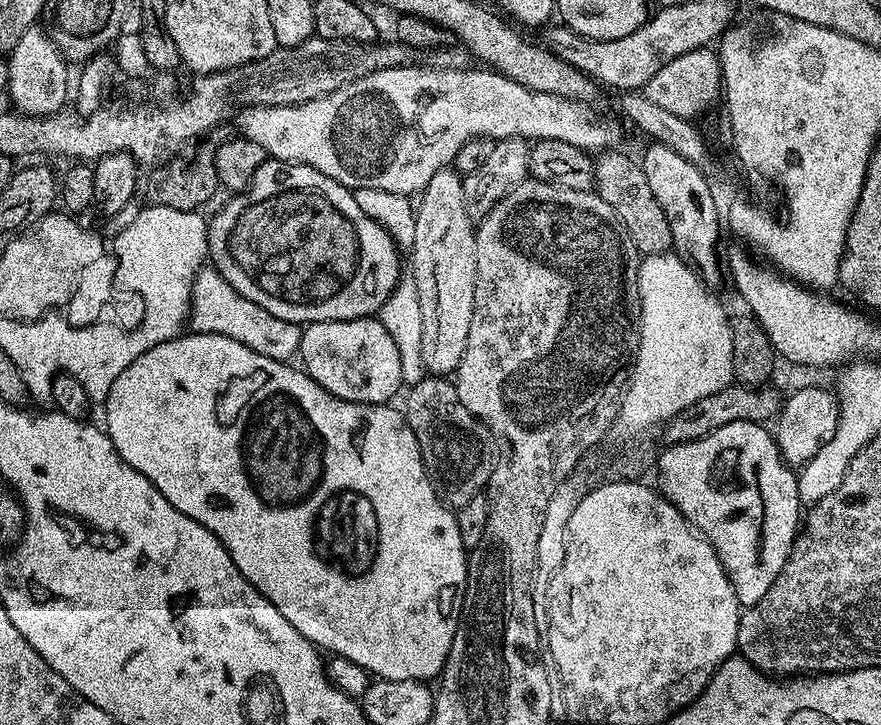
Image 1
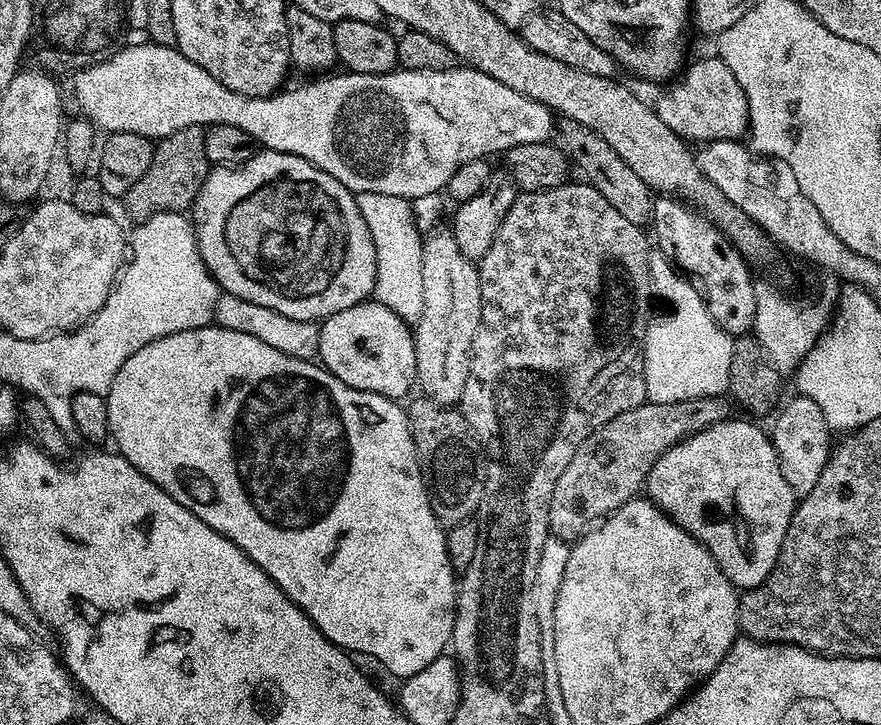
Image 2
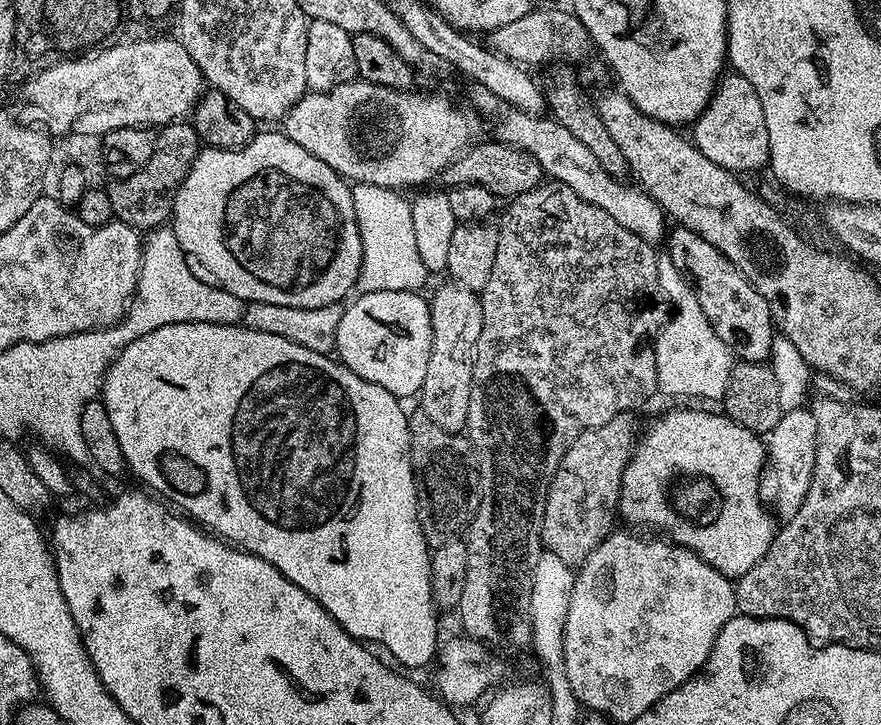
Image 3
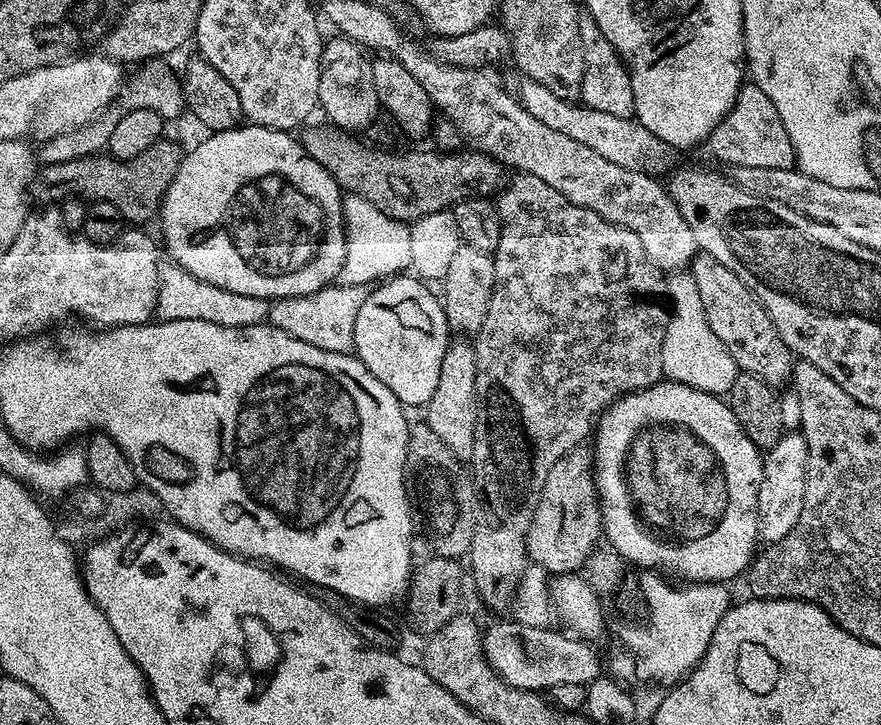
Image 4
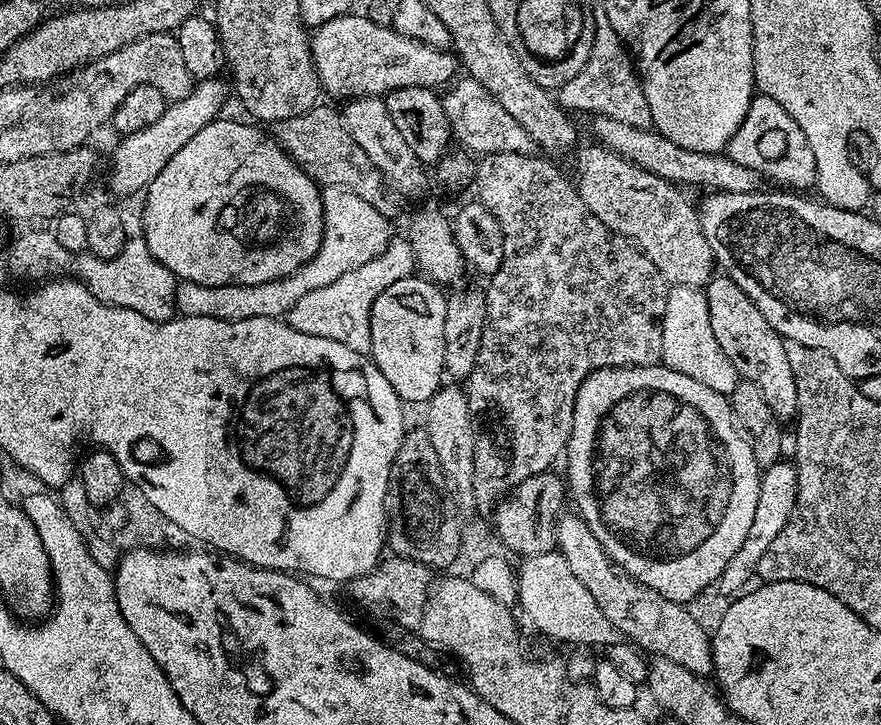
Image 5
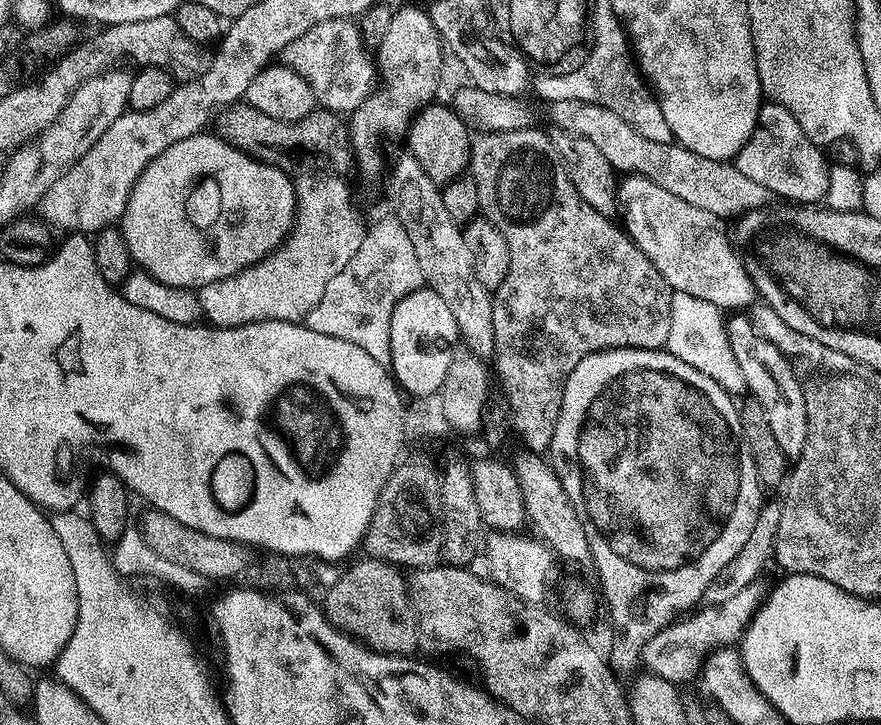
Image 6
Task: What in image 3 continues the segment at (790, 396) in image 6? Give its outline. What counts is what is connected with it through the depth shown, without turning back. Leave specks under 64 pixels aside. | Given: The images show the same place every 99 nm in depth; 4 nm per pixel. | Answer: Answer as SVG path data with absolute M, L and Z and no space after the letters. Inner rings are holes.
M679 226L673 229L666 236L666 254L686 273L698 298L698 306L702 306L702 314L706 314L706 322L714 326L714 334L726 342L736 360L765 363L772 355L774 339L774 321L766 298L758 294L742 270L738 270L718 246L710 246L702 234Z

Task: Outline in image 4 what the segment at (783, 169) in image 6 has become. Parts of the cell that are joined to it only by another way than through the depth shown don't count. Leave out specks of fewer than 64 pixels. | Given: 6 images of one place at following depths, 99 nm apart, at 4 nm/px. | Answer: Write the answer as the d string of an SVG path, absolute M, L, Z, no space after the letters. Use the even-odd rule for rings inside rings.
M751 82L740 85L734 106L714 126L711 136L706 141L709 148L725 166L778 166L790 168L796 164L796 154L782 126L782 118L778 118L778 110L774 110L774 102L758 90Z

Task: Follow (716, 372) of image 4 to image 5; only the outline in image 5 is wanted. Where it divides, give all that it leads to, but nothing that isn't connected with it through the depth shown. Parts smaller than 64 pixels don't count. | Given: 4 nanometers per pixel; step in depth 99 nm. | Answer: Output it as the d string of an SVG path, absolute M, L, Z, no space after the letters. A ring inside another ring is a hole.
M678 285L669 291L662 322L662 363L665 368L698 378L702 386L710 386L715 392L730 394L734 386L740 384L742 378L736 373L736 365L722 354L718 338L714 338L714 330L710 330L708 300L701 289Z

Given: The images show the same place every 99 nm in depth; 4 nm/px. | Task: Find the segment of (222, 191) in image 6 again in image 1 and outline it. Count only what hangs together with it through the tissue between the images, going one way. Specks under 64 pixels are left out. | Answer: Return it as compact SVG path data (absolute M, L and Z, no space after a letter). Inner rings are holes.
M269 158L262 166L258 166L251 185L245 188L242 194L232 194L227 198L229 200L217 210L216 217L208 220L208 255L211 267L216 268L218 274L222 274L222 278L226 278L226 282L230 282L230 286L234 286L234 290L238 290L238 294L242 294L242 298L250 298L250 302L254 302L258 306L262 306L262 310L274 314L274 318L282 318L286 322L301 326L326 322L330 319L363 320L372 318L379 313L381 306L387 302L390 294L402 279L401 253L392 241L390 233L381 224L374 222L366 214L362 214L353 189L334 182L332 178L326 178L326 174L322 174L310 166Z

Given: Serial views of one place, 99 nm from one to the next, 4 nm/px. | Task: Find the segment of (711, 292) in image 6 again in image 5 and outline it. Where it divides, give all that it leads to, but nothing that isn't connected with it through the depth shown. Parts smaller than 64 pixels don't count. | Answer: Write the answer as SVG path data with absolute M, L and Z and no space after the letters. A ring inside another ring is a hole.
M593 145L584 149L581 147L577 151L579 154L576 158L576 170L579 173L578 178L576 177L577 192L587 208L613 235L624 240L630 239L627 241L634 243L644 256L650 258L669 285L673 287L684 285L699 289L705 287L715 273L716 263L713 250L701 226L697 207L686 200L681 193L682 190L675 183L642 170L603 145Z

